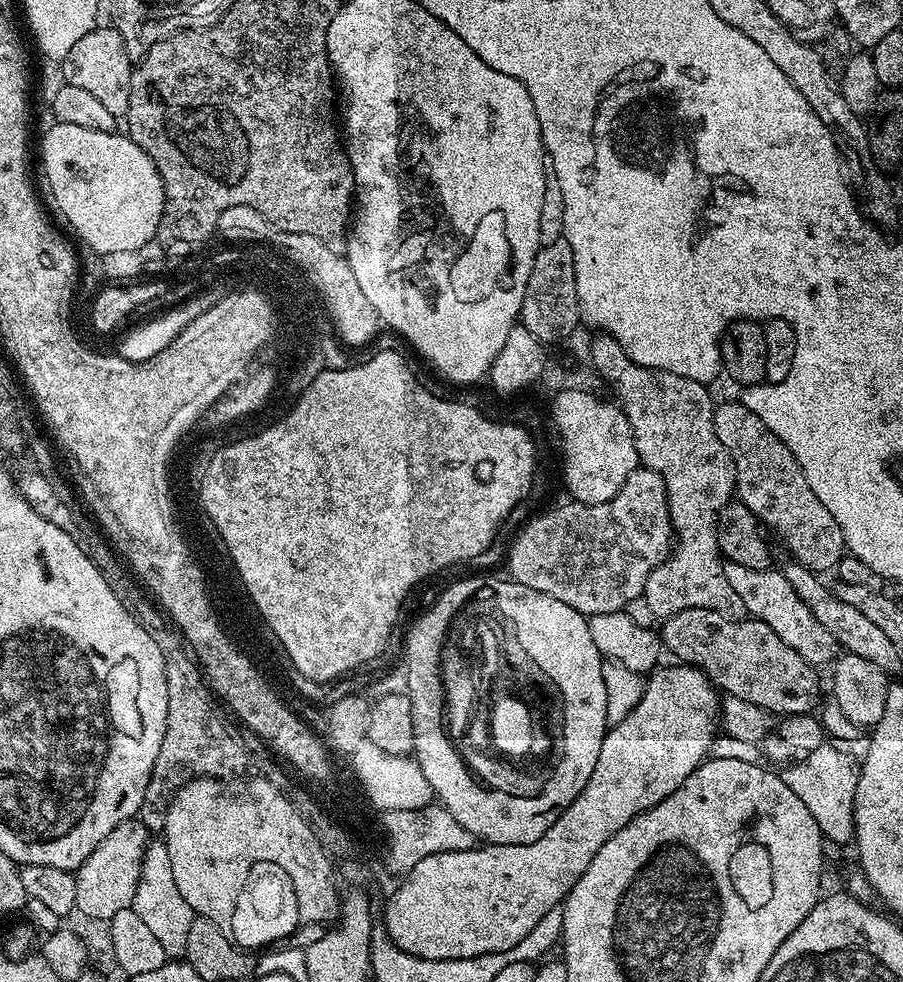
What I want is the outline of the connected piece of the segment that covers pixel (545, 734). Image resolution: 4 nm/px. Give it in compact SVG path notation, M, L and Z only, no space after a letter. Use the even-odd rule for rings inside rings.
M461 578L457 584L450 585L413 622L412 629L408 632L408 645L405 646L404 652L408 655L408 662L406 662L408 680L406 695L410 698L410 710L414 720L414 746L412 752L418 766L422 768L422 774L426 776L426 782L430 782L435 799L446 810L450 810L450 814L454 814L455 821L464 826L466 830L470 830L470 834L474 834L481 841L489 844L529 844L530 842L538 842L538 838L542 838L542 834L546 834L546 830L550 830L550 826L554 826L554 822L558 817L570 807L574 802L574 798L578 798L578 794L582 794L586 782L590 782L590 774L594 774L594 766L598 762L598 750L602 750L604 734L610 727L606 718L606 682L602 682L602 666L605 661L601 657L598 646L594 646L594 638L590 638L588 621L581 612L574 610L566 602L558 602L558 598L550 598L550 594L530 590L526 586L517 584L511 578L501 578L500 592L504 592L504 608L508 608L508 616L512 616L512 620L516 620L516 632L520 632L520 640L524 640L524 648L528 648L528 652L532 652L532 656L536 656L536 660L540 660L540 664L491 664L491 662L479 658L465 659L456 668L443 673L443 684L440 681L442 670L436 665L436 652L440 652L440 632L444 632L444 620L448 620L448 616L452 616L452 608L456 608L456 604L460 604L460 596L468 596L468 592L472 592L472 588L476 588L476 584L471 584L467 578ZM495 692L500 696L520 696L520 716L492 716L492 712L488 707L492 704L492 695ZM444 700L448 703L449 708L448 732L444 729Z

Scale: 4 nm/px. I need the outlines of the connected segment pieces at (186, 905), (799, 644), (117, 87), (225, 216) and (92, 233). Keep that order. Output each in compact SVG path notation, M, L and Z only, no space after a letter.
M156 838L144 849L144 861L140 867L140 877L136 893L132 899L132 909L142 918L142 923L158 938L162 950L169 958L180 958L186 950L186 938L190 935L190 926L194 913L190 902L182 898L178 885L174 882L174 869L170 866L170 854L163 839Z
M728 562L725 563L724 573L730 578L730 586L734 586L738 598L745 602L748 616L753 620L766 622L766 626L770 626L770 630L774 630L774 634L778 634L782 642L798 650L798 654L802 654L808 664L831 665L837 659L838 645L834 634L830 634L830 630L826 630L826 626L822 626L822 622L818 622L818 618L810 614L810 606L806 606L806 602L802 602L802 598L794 594L783 571L767 568L759 572Z
M97 26L79 39L65 56L62 61L62 80L70 86L82 86L82 90L94 94L94 98L98 98L106 110L110 110L110 114L124 118L128 115L133 67L134 60L126 50L122 34L118 34L118 30L111 26Z
M229 206L226 210L222 210L216 231L220 236L226 234L229 238L231 236L259 236L276 241L276 244L284 244L284 248L289 249L295 258L299 259L300 264L308 269L312 280L320 285L320 290L324 292L324 297L328 301L328 306L336 318L336 324L339 325L344 339L350 340L355 345L363 343L371 345L377 339L378 335L375 332L377 315L374 306L366 302L366 294L362 294L358 286L358 278L354 278L354 270L350 270L347 255L330 250L330 246L318 242L318 238L310 238L310 234L290 234L278 230L273 224L268 223L266 218L262 218L262 214L254 210L254 206Z
M57 123L51 127L40 148L40 156L44 159L44 176L48 179L48 188L61 214L80 235L81 242L89 244L88 248L93 253L105 253L138 250L155 241L164 213L164 187L152 159L128 135L119 131L99 132L96 128Z

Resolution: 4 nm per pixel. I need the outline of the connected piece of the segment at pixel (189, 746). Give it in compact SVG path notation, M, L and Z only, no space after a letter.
M102 535L102 537L98 540L92 540L92 555L90 558L95 562L98 566L98 570L105 578L108 579L108 584L114 590L114 594L116 596L124 596L124 604L127 606L129 612L131 612L132 617L139 622L141 626L147 630L147 632L154 638L154 642L158 642L158 646L162 650L162 654L164 655L164 669L166 670L166 734L162 734L162 746L158 746L158 758L154 758L154 770L150 774L150 782L146 786L146 794L144 796L145 805L151 806L151 804L156 804L160 800L160 796L164 796L163 798L171 798L175 796L176 791L183 786L183 784L188 784L192 780L200 780L203 776L214 776L217 778L240 778L245 775L249 771L250 763L248 764L248 748L244 745L244 736L239 732L238 729L232 725L233 717L229 714L222 714L218 712L218 702L214 702L212 699L208 698L208 694L204 692L204 688L200 687L200 680L197 679L196 672L193 671L192 664L188 663L188 660L185 659L185 655L182 654L181 649L178 647L177 639L173 635L169 633L169 631L163 628L163 621L160 618L160 612L157 608L157 605L153 603L151 599L141 589L138 587L137 581L133 579L131 575L126 571L125 565L121 563L118 559L117 553L114 551L112 544L108 542L107 539Z

